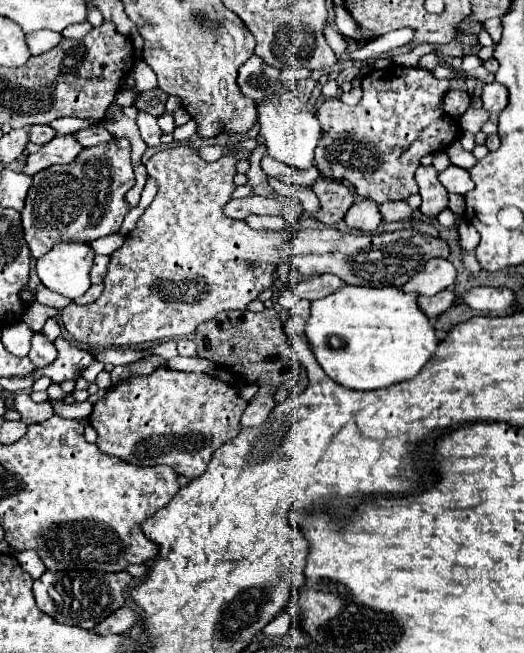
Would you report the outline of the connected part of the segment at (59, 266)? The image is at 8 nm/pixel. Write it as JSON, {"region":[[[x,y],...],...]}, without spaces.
{"region":[[[56,244],[46,256],[38,258],[36,272],[46,288],[70,300],[90,288],[90,266],[94,254],[88,244]]]}

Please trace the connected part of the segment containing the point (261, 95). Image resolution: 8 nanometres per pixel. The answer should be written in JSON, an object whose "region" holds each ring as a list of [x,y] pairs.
{"region":[[[254,54],[250,60],[246,60],[246,64],[240,66],[240,72],[238,72],[240,92],[246,98],[252,98],[254,102],[262,104],[268,98],[284,92],[286,86],[280,74],[282,70],[274,66],[266,66],[266,62]]]}

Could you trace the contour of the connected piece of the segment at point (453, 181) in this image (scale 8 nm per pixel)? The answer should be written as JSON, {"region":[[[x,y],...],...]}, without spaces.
{"region":[[[450,164],[444,172],[440,172],[440,174],[438,174],[438,180],[440,180],[442,186],[444,186],[448,192],[452,192],[452,194],[464,196],[466,192],[474,190],[474,182],[472,182],[468,170],[458,168],[458,166],[454,166],[454,164]]]}

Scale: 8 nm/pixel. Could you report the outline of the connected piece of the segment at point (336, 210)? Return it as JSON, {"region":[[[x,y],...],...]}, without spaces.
{"region":[[[318,180],[314,184],[314,192],[320,198],[320,212],[316,214],[316,218],[328,226],[334,226],[336,222],[340,222],[356,200],[354,192],[346,188],[342,182]]]}

